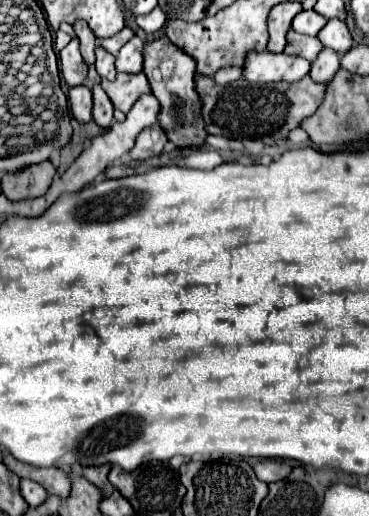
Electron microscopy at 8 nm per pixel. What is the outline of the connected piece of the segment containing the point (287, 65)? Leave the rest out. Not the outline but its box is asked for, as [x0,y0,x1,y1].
[242,51,310,83]

